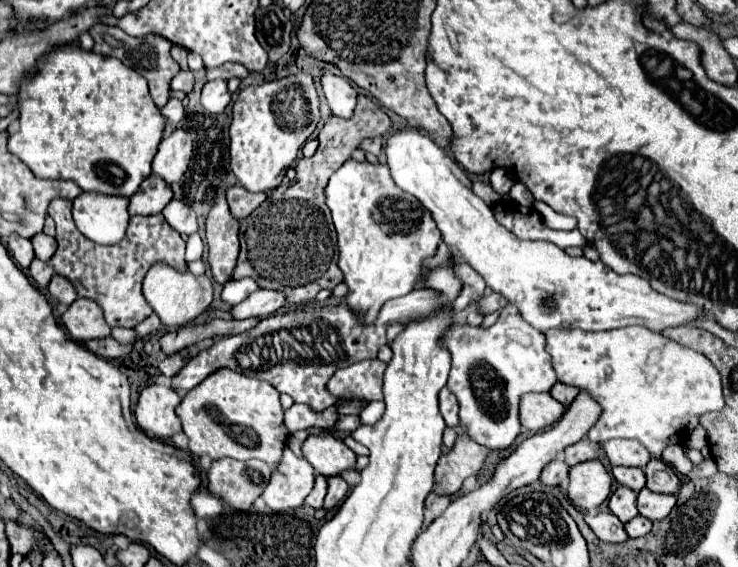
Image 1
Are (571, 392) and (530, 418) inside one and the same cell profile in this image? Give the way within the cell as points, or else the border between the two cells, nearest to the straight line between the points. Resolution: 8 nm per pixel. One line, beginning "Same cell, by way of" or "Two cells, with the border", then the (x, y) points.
Two cells, with the border (550, 392), (550, 395), (552, 395), (552, 397), (554, 397), (556, 401), (559, 401), (562, 405), (565, 405), (567, 408)

